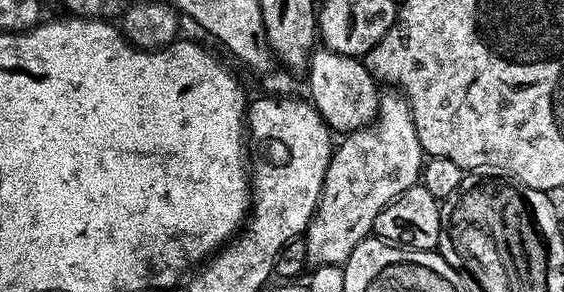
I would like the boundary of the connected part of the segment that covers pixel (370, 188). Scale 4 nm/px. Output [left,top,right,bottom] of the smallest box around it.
[307,90,425,269]

